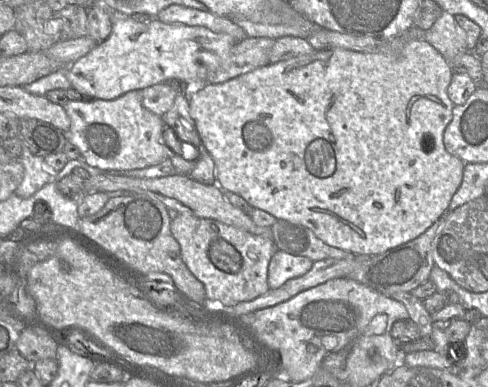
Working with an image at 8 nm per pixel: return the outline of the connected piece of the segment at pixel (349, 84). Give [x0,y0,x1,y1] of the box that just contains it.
[189,39,465,256]

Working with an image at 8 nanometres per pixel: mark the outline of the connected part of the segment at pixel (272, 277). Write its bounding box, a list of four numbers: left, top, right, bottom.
[268,250,314,289]

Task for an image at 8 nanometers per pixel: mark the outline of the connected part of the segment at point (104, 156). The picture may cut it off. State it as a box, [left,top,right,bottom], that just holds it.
[63,90,169,171]

